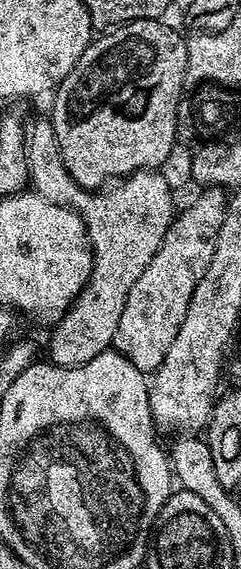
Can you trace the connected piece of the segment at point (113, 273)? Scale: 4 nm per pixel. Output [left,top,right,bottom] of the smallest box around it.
[25,118,175,367]

